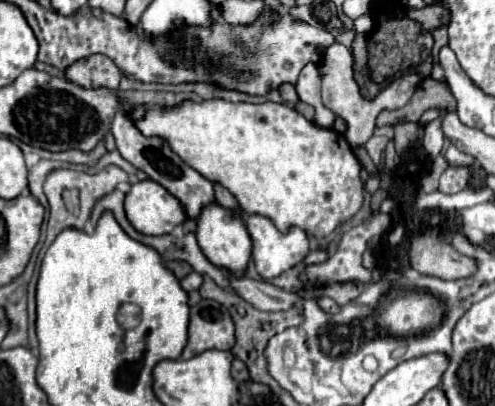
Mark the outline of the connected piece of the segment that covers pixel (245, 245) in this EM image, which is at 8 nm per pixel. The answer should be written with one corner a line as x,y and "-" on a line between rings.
210,204
202,210
198,216
198,228
196,228
198,246
202,248
204,256
218,268
230,268
230,272
238,272
238,276
246,274
248,262
252,258
252,240
244,226
244,220
236,216
234,212
222,208
220,204

